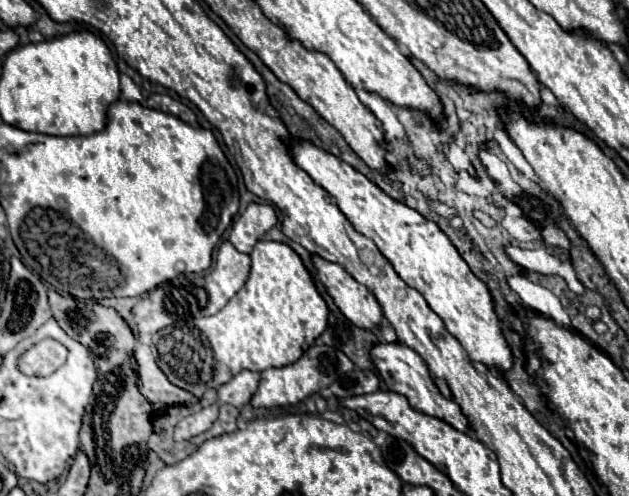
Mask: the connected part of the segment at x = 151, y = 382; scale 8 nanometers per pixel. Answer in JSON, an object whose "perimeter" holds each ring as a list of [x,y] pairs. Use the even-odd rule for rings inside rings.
{"perimeter":[[[139,344],[135,358],[139,364],[139,390],[149,402],[163,402],[167,406],[191,406],[199,402],[197,396],[187,394],[187,390],[167,380],[163,370],[159,370],[149,346]]]}

